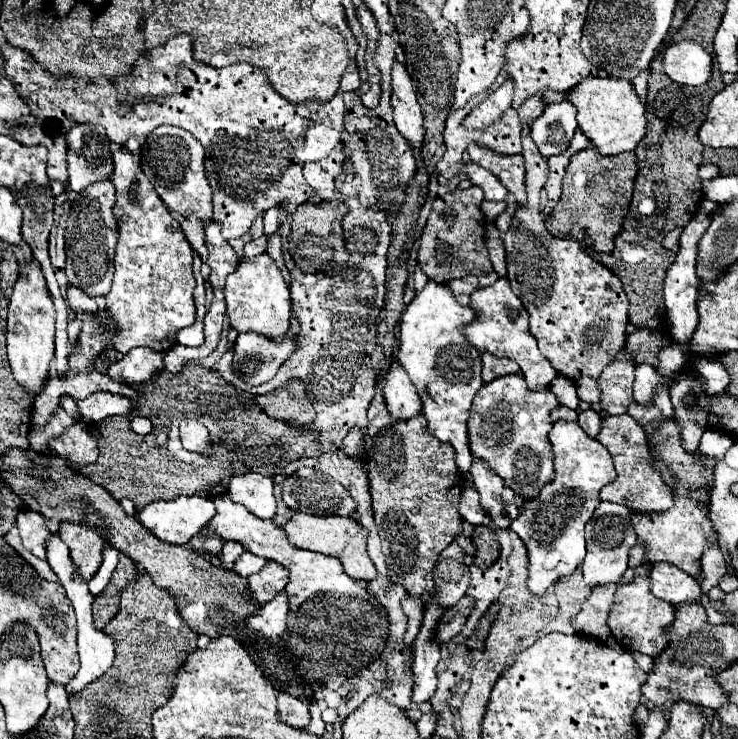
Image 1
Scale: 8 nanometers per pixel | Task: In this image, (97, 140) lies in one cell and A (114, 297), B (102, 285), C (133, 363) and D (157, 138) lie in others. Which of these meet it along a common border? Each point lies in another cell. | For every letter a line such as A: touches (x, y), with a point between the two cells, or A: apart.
A: touches (113, 163)
B: touches (90, 184)
C: apart
D: apart

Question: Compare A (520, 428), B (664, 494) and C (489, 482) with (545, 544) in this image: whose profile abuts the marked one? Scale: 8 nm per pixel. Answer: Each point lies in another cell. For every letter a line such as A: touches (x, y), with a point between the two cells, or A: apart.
A: touches (553, 464)
B: touches (613, 464)
C: touches (513, 520)

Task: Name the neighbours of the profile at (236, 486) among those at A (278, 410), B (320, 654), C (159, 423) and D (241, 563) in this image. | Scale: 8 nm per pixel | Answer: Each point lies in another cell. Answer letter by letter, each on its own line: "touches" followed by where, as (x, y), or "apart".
A: apart
B: touches (247, 508)
C: touches (244, 474)
D: apart

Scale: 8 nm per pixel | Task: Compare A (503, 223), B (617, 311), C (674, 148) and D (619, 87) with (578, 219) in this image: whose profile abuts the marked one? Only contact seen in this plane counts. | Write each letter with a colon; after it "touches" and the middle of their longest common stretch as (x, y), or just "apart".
A: apart
B: touches (564, 238)
C: touches (627, 211)
D: touches (611, 155)

